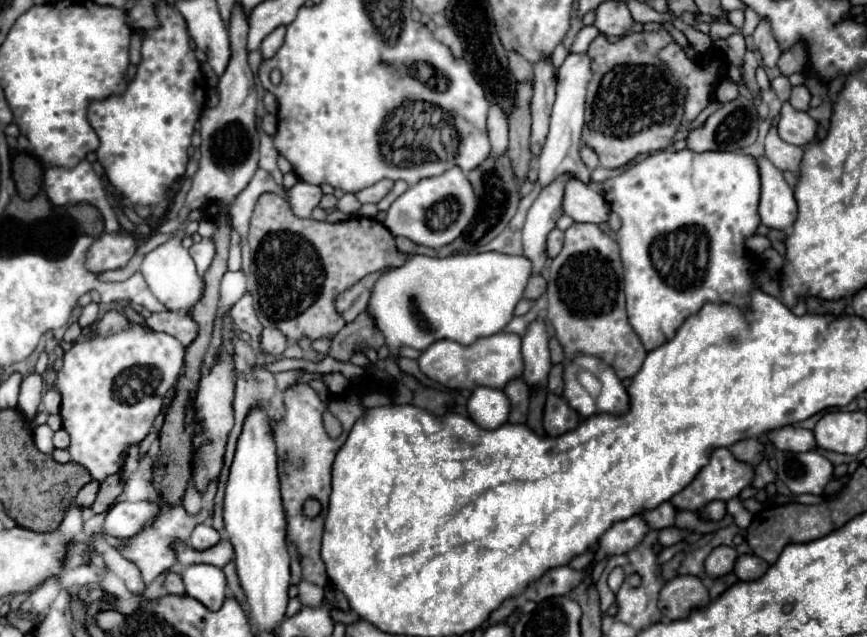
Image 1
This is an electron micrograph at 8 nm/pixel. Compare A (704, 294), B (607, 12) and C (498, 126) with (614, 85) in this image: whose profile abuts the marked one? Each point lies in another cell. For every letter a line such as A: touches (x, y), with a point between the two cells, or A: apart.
A: touches (652, 152)
B: touches (613, 38)
C: apart

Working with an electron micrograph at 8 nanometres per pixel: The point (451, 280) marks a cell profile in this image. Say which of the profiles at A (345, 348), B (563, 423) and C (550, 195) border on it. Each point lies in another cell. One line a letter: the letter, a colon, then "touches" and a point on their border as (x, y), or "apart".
A: touches (377, 326)
B: apart
C: touches (530, 262)

